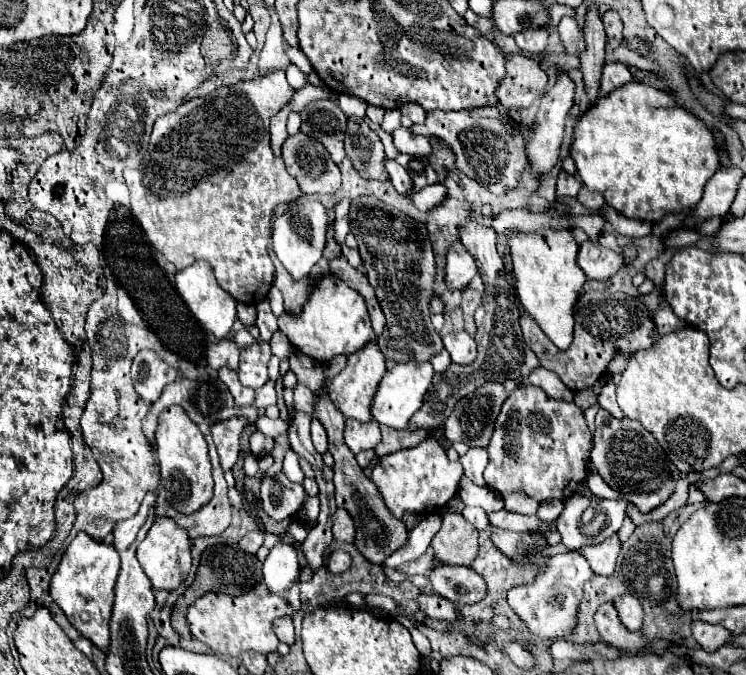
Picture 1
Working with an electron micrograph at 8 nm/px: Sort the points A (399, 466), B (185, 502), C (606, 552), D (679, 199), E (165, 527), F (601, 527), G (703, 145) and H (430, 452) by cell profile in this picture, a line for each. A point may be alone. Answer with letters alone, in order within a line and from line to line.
A H
B
C
D G
E
F

